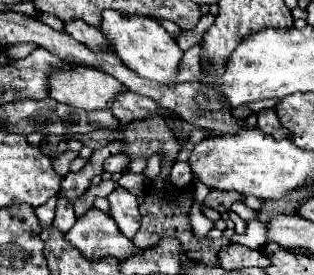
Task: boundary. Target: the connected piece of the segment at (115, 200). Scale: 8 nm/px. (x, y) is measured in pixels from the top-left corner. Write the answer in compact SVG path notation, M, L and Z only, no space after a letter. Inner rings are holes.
M117 188L107 196L107 200L111 204L109 214L117 222L119 230L127 238L133 238L141 226L141 214L137 208L137 198L131 192L127 192L125 188Z

